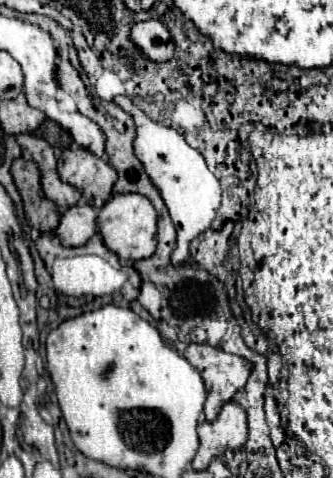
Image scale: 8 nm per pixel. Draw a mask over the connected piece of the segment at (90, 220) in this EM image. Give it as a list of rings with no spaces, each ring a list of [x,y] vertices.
[[[77,204],[69,208],[59,226],[55,228],[55,236],[65,246],[83,246],[97,232],[97,214],[89,204]]]

